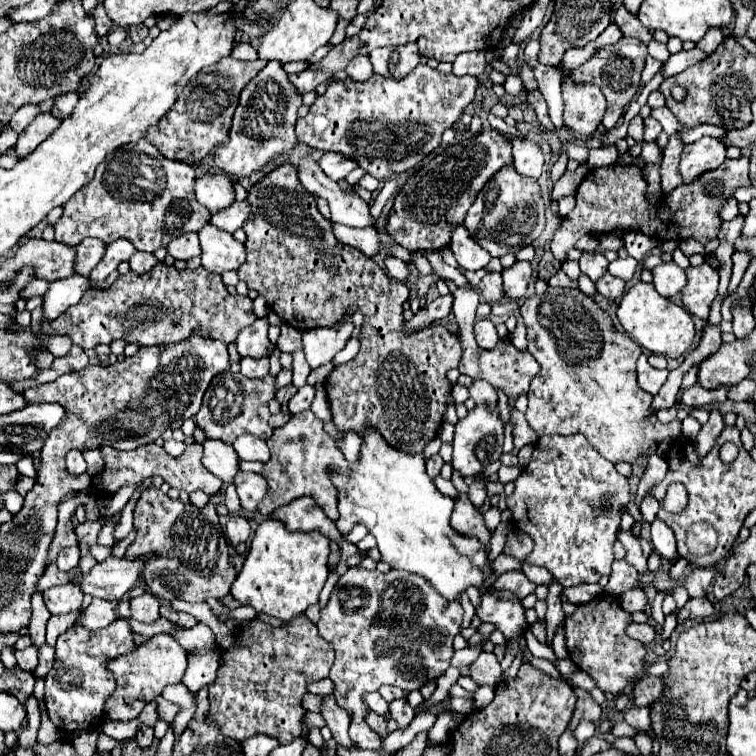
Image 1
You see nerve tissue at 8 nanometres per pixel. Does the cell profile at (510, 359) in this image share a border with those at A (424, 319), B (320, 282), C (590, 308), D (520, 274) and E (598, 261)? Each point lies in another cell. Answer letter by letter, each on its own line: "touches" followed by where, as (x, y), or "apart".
A: touches (452, 303)
B: touches (461, 348)
C: touches (538, 371)
D: apart
E: apart

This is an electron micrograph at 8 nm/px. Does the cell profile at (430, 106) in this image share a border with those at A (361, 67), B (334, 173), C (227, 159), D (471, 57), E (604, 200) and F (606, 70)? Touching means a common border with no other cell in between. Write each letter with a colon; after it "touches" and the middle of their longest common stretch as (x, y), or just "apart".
A: touches (360, 81)
B: touches (344, 155)
C: touches (295, 130)
D: touches (463, 74)
E: apart
F: apart

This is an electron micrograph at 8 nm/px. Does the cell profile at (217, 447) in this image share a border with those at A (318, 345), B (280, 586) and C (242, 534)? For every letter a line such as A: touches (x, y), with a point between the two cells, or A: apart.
A: apart
B: apart
C: apart

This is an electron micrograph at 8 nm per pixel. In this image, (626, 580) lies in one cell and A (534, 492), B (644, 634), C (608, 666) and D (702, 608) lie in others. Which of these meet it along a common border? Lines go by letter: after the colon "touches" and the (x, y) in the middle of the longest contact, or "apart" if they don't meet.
A: touches (611, 567)
B: apart
C: touches (611, 594)
D: apart

